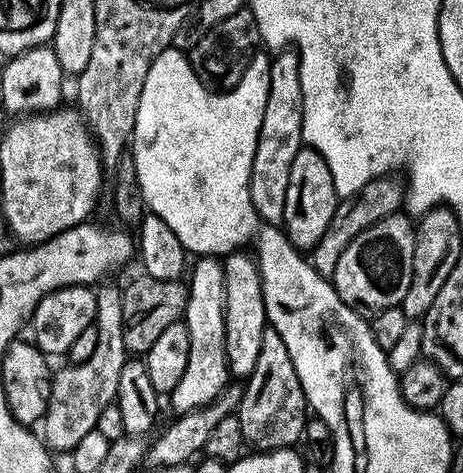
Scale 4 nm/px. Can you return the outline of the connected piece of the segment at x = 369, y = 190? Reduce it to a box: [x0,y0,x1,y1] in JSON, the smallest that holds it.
[310,177,405,277]

